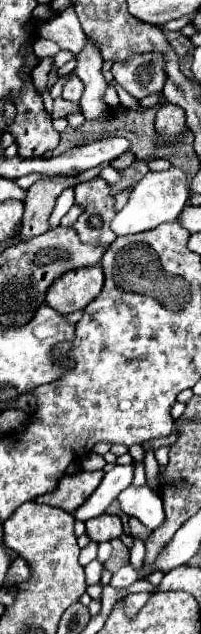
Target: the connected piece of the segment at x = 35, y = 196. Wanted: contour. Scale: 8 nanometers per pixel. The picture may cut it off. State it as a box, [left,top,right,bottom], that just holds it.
[20,162,111,241]

